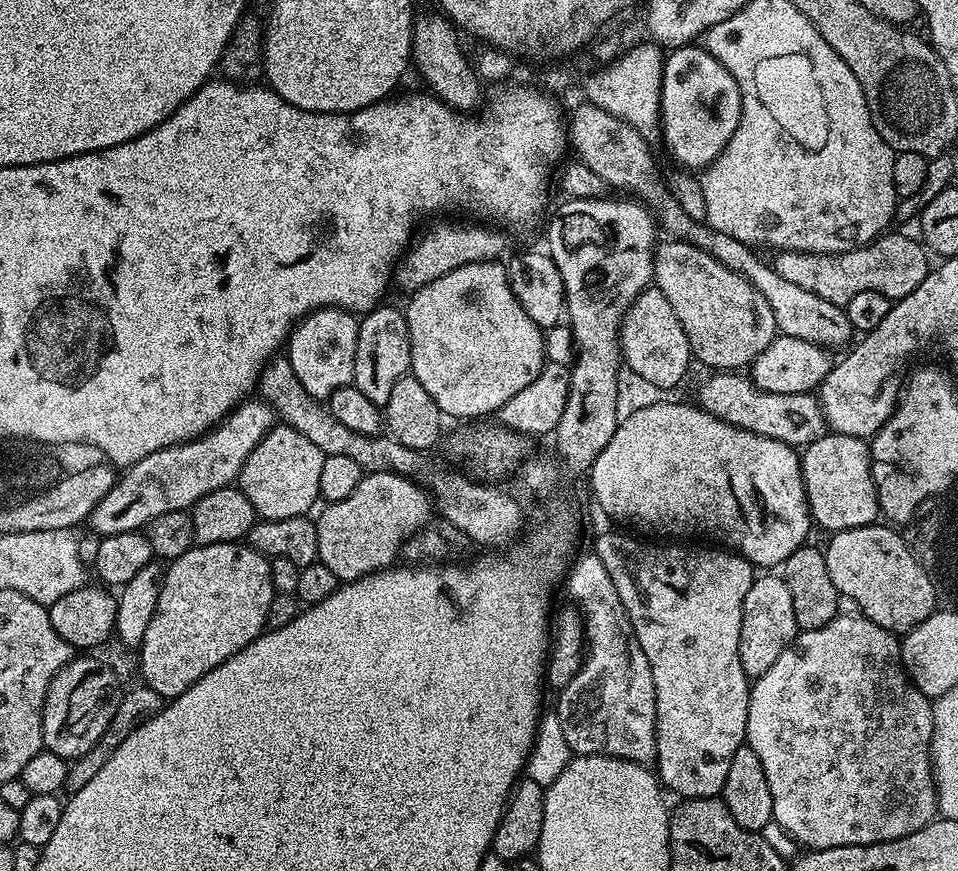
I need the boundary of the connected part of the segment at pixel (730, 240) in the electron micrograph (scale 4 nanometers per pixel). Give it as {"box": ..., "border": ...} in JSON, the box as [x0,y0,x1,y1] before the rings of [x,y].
{"box":[566,102,854,350],"border":[[[581,102],[572,112],[572,121],[567,121],[566,131],[571,151],[580,155],[577,156],[579,163],[590,166],[590,170],[594,170],[594,174],[598,174],[598,178],[602,178],[609,189],[625,188],[628,191],[625,193],[637,194],[654,213],[659,227],[668,231],[669,237],[705,248],[711,256],[718,258],[718,262],[747,278],[757,292],[763,294],[766,302],[770,302],[779,335],[802,338],[804,342],[814,342],[829,350],[843,349],[853,339],[854,329],[844,308],[834,306],[834,302],[826,302],[826,298],[818,298],[818,294],[810,290],[802,290],[802,286],[794,286],[794,282],[786,282],[786,278],[779,276],[769,261],[767,264],[752,253],[755,252],[753,245],[738,242],[738,238],[725,232],[716,232],[707,223],[690,218],[690,214],[678,206],[665,181],[656,180],[656,164],[648,149],[651,148],[649,141],[644,140],[642,134],[630,126],[630,122],[622,122],[622,118],[614,118],[614,114],[598,106]]]}

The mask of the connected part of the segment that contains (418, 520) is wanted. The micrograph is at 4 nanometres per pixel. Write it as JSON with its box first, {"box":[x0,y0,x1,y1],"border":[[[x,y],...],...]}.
{"box":[315,472,434,582],"border":[[[369,472],[354,486],[350,498],[331,501],[328,509],[315,517],[319,563],[330,566],[342,582],[393,567],[404,543],[434,516],[433,497],[414,481],[397,472]]]}

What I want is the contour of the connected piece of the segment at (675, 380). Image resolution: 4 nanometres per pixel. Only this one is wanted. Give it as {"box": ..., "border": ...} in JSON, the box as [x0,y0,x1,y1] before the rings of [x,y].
{"box":[620,286,693,388],"border":[[[649,286],[640,293],[640,297],[628,308],[624,316],[624,323],[620,326],[620,351],[625,365],[632,367],[636,376],[641,376],[648,384],[656,388],[676,388],[684,380],[688,372],[688,363],[693,363],[690,342],[686,338],[686,332],[682,328],[678,317],[670,302],[666,302],[666,294],[662,294],[655,286]]]}

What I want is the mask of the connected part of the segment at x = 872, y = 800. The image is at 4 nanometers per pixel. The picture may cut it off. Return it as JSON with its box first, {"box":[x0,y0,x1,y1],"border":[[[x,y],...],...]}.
{"box":[746,614,937,849],"border":[[[838,614],[831,622],[818,630],[797,631],[792,645],[778,654],[774,666],[766,674],[751,681],[748,693],[748,717],[746,718],[746,744],[758,754],[762,770],[766,770],[766,783],[770,785],[772,818],[783,832],[787,832],[797,845],[809,849],[850,846],[851,844],[877,844],[922,830],[937,819],[936,778],[932,775],[932,735],[934,734],[933,701],[913,686],[900,663],[900,640],[882,626],[870,622],[864,616]]]}

